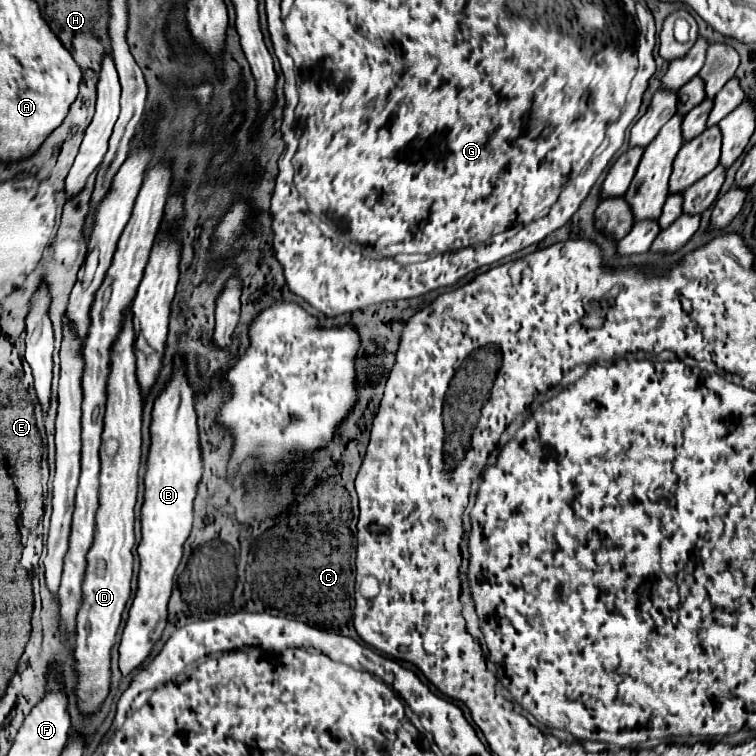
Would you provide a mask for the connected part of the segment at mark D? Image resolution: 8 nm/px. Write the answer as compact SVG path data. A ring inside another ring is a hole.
M131 307L125 311L127 323L123 331L119 331L119 339L115 339L115 347L111 347L111 371L107 377L107 409L105 409L105 425L103 425L103 441L115 439L119 443L119 451L115 457L107 457L101 451L101 475L99 475L99 509L95 515L95 539L87 553L87 571L83 579L83 607L79 607L77 619L77 675L79 675L79 707L83 715L89 715L99 709L103 699L109 693L109 659L111 647L115 643L115 633L121 623L123 609L129 601L131 593L131 577L133 577L133 507L137 499L137 471L141 459L141 407L143 395L139 391L139 381L135 379L135 329L131 319ZM97 559L105 561L105 575L97 577L95 567Z

